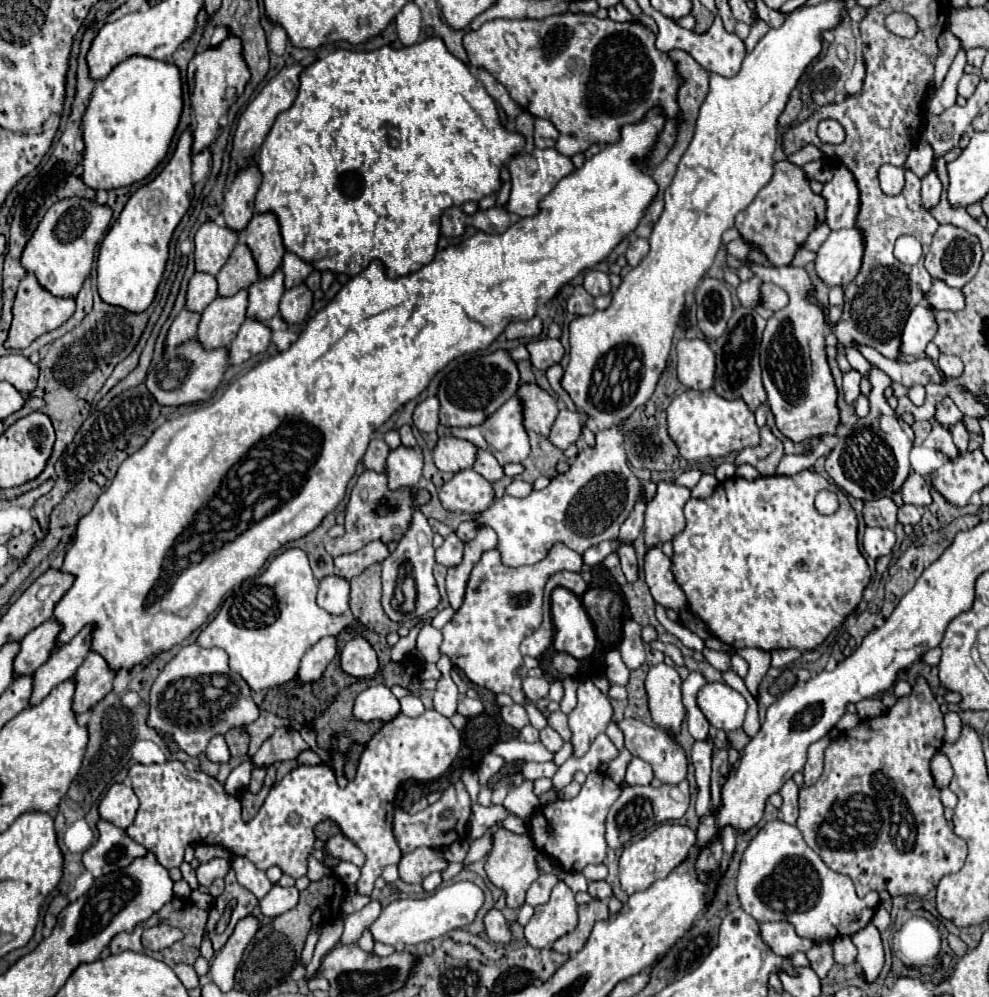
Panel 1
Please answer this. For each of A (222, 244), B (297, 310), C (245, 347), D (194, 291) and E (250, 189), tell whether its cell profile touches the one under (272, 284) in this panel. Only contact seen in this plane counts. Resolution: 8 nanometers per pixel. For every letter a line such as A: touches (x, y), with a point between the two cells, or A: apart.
A: apart
B: touches (279, 301)
C: touches (255, 319)
D: apart
E: apart

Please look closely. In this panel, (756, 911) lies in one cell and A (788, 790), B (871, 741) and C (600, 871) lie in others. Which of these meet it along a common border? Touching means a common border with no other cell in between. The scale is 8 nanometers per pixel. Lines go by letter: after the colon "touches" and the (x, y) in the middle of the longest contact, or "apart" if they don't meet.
A: touches (787, 822)
B: touches (831, 868)
C: apart

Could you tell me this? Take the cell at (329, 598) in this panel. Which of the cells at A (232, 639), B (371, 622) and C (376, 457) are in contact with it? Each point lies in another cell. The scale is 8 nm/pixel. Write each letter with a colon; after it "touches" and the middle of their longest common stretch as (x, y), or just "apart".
A: touches (324, 608)
B: touches (349, 595)
C: apart

